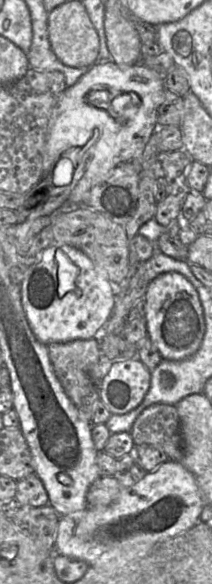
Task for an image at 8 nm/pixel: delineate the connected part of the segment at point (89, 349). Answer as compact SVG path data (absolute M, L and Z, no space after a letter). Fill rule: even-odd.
M78 339L69 342L50 343L47 345L49 357L55 374L59 379L66 395L73 402L83 419L91 422L92 406L99 400L99 388L90 377L91 368L101 359L98 340Z

